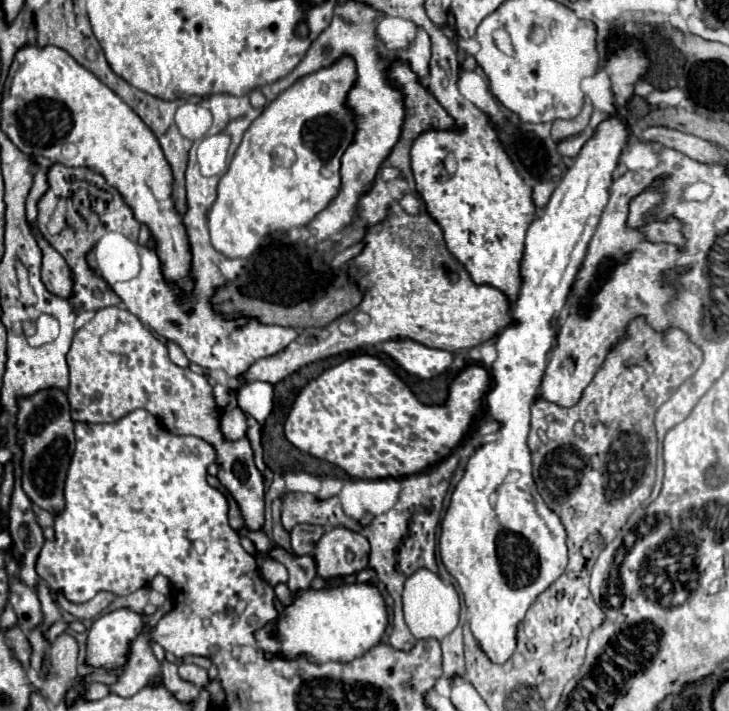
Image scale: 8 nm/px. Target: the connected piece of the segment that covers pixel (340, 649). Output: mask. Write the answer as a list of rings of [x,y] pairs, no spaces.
[[[342,584],[324,590],[306,590],[294,596],[294,602],[284,608],[278,620],[278,632],[272,636],[272,628],[266,626],[256,632],[258,646],[270,658],[282,654],[284,658],[296,658],[304,654],[312,662],[350,662],[380,642],[388,626],[388,614],[380,592],[370,584]]]

